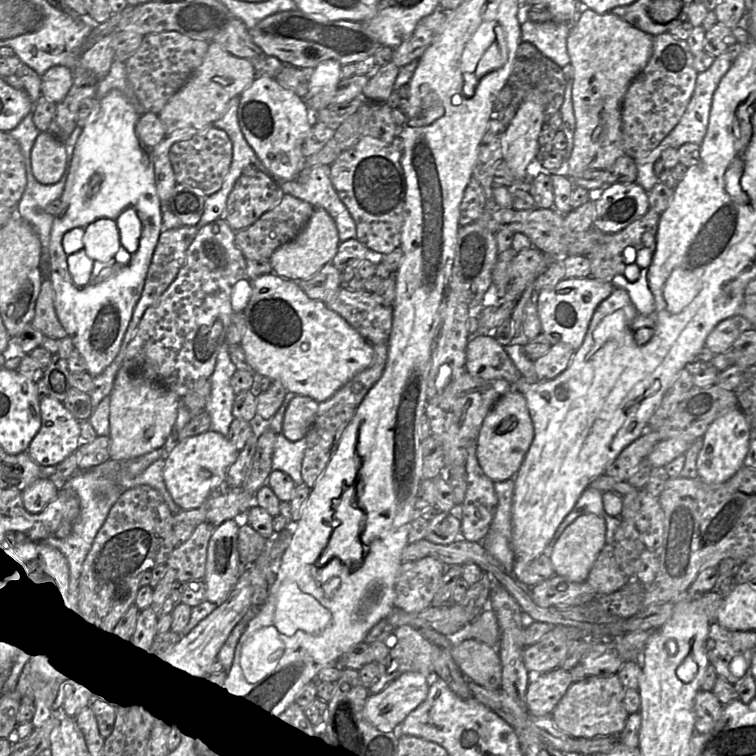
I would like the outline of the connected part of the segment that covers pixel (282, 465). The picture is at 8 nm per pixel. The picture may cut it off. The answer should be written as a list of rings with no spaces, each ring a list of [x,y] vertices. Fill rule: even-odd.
[[[277,434],[272,456],[273,470],[280,470],[291,476],[296,485],[302,484],[302,461],[307,448],[307,436],[298,441],[288,440]]]

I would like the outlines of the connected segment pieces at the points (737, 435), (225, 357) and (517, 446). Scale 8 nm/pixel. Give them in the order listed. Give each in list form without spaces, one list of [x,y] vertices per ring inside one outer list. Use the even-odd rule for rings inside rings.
[[[737,407],[718,417],[703,436],[696,468],[697,477],[707,483],[718,484],[731,478],[743,465],[750,446],[751,427]]]
[[[224,344],[217,356],[215,369],[209,378],[211,385],[210,398],[205,411],[211,419],[210,430],[227,436],[234,419],[232,409],[235,393],[231,379],[236,371],[229,354],[229,345]]]
[[[511,389],[488,413],[477,438],[477,459],[485,475],[494,482],[513,479],[533,442],[534,433],[525,396]]]

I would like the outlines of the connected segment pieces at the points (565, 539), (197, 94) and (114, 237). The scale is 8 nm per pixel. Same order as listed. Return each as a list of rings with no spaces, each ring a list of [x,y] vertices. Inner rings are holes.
[[[585,513],[571,522],[553,544],[549,557],[555,574],[566,577],[573,582],[586,580],[589,571],[605,545],[605,520],[594,513]]]
[[[210,42],[200,66],[158,114],[167,135],[190,126],[215,123],[225,114],[229,101],[240,96],[255,79],[255,68],[251,61],[236,57],[220,44]]]
[[[100,218],[89,224],[85,227],[83,244],[87,255],[93,261],[112,260],[121,246],[116,220]]]

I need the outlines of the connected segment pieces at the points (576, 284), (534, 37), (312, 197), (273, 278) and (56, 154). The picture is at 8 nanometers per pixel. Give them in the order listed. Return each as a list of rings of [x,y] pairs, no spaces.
[[[564,278],[553,288],[536,294],[536,307],[542,325],[542,333],[552,345],[564,343],[577,350],[583,343],[590,321],[598,305],[608,298],[615,288],[596,278]]]
[[[524,18],[521,24],[522,41],[533,44],[544,56],[551,59],[558,66],[570,64],[567,51],[567,37],[569,35],[568,22],[534,22]]]
[[[305,166],[294,180],[278,183],[284,194],[326,210],[336,224],[340,242],[357,238],[355,221],[332,184],[330,166]]]
[[[269,273],[251,280],[251,287],[252,295],[244,310],[245,329],[241,346],[254,374],[269,377],[280,382],[288,392],[309,396],[320,403],[372,363],[373,346],[326,303],[308,297],[296,282]]]
[[[40,132],[31,149],[31,169],[35,179],[44,185],[57,183],[65,170],[64,142],[50,132]]]

